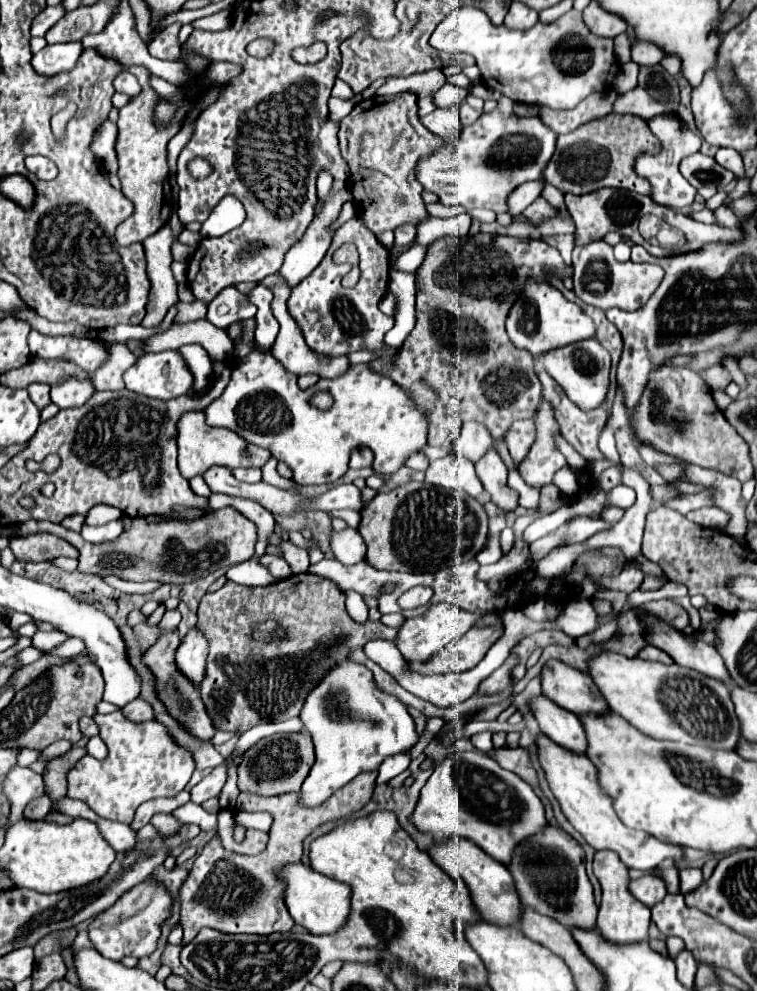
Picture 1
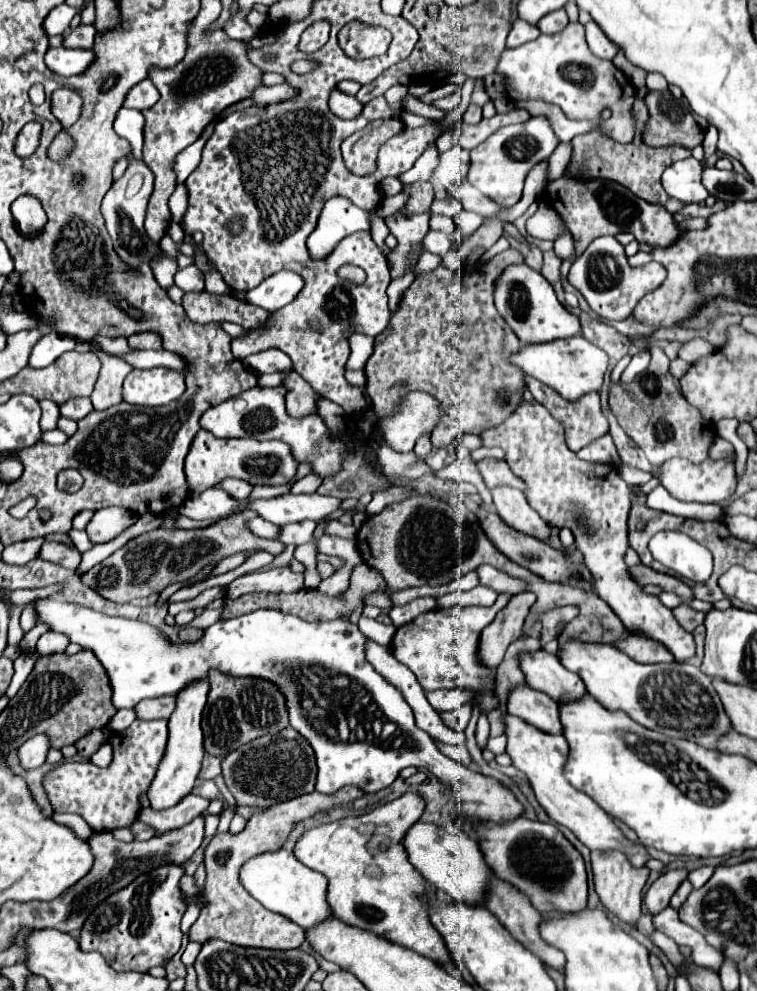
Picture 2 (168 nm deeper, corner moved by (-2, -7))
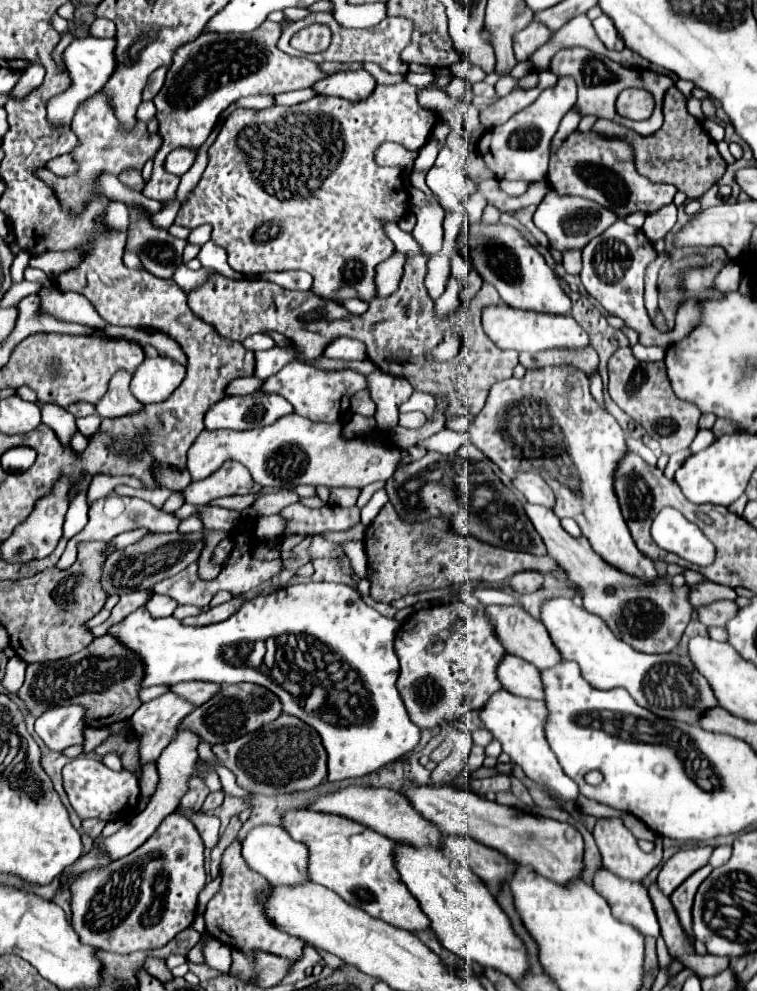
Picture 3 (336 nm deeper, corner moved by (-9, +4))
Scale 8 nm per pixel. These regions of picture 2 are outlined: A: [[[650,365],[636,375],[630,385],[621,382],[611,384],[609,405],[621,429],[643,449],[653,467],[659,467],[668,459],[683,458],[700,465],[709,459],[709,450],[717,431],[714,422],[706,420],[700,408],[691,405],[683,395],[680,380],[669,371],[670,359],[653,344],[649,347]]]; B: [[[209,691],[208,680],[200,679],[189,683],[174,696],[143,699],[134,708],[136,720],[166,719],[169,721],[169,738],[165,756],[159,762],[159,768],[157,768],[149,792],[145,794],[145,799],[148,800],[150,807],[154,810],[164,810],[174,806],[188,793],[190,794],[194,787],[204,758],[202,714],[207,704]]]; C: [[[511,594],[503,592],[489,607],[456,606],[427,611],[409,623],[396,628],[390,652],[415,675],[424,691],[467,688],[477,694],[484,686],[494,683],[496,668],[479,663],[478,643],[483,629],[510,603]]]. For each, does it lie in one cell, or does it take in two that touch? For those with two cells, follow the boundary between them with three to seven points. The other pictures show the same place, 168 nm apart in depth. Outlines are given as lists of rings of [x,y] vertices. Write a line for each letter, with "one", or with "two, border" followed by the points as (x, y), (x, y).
A: one
B: two, border (174, 696), (174, 708), (168, 720)
C: one

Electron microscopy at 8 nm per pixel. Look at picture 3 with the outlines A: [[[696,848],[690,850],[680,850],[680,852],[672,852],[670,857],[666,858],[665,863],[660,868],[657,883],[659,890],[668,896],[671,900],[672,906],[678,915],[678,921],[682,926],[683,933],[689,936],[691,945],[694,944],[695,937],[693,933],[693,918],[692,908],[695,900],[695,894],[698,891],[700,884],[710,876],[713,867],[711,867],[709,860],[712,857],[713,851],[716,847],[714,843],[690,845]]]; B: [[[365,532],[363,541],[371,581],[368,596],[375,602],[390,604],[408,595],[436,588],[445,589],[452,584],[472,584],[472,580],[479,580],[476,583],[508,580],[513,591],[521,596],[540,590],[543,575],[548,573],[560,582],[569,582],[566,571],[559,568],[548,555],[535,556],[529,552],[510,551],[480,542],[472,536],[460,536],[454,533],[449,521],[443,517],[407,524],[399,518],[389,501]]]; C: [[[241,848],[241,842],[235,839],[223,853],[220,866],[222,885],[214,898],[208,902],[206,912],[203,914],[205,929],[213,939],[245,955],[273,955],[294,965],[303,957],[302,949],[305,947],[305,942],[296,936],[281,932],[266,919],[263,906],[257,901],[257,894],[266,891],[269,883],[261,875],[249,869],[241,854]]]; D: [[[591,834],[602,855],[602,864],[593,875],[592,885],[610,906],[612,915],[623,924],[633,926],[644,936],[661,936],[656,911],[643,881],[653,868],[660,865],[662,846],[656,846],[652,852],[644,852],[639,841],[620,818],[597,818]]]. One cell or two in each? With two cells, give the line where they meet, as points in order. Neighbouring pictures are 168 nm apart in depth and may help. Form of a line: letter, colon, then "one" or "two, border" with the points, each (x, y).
A: two, border (708, 863), (691, 874), (669, 897)
B: two, border (543, 574), (540, 571), (525, 568), (515, 572), (508, 580)
C: one
D: two, border (601, 867), (607, 868), (619, 877), (642, 882)

